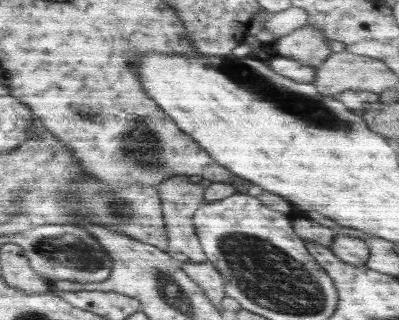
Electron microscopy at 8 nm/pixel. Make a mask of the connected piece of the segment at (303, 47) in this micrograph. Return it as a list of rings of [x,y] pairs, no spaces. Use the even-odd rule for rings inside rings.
[[[310,23],[275,40],[274,45],[276,45],[276,55],[316,68],[333,53],[326,35]]]

